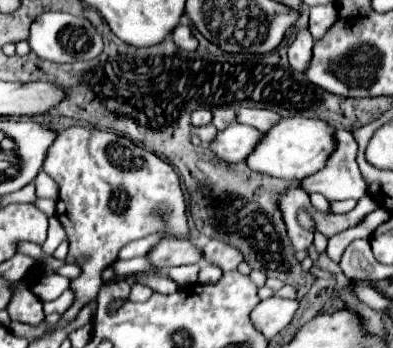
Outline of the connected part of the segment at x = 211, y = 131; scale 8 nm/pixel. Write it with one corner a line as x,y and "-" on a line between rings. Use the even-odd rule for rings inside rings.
213,124
199,126
199,128
195,128
195,134
201,138
201,142
209,144
209,142
213,142
213,136
217,136
217,128

